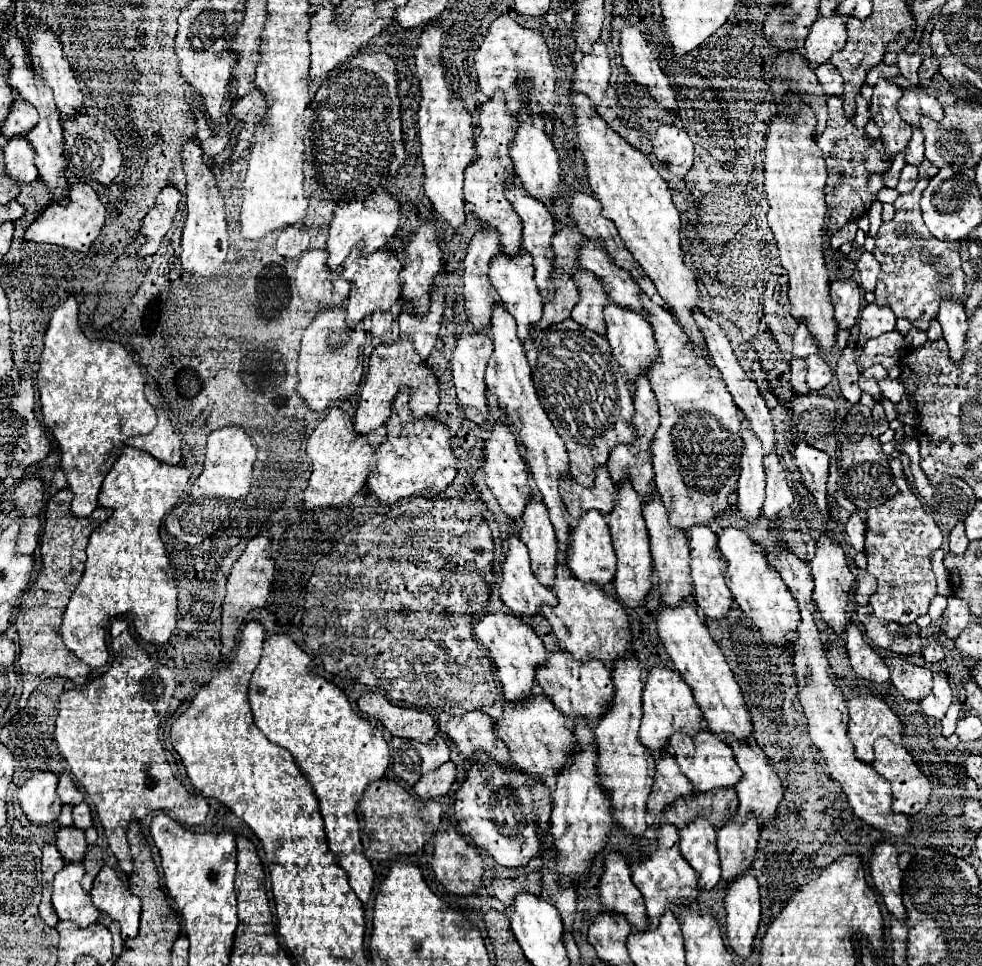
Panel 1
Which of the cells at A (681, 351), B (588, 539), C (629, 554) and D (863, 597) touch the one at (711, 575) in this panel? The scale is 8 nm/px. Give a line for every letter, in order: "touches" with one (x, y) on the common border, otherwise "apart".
A: touches (697, 525)
B: apart
C: apart
D: apart

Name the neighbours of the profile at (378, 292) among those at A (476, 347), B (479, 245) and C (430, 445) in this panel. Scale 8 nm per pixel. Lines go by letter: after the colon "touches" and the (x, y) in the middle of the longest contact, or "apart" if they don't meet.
A: apart
B: apart
C: apart

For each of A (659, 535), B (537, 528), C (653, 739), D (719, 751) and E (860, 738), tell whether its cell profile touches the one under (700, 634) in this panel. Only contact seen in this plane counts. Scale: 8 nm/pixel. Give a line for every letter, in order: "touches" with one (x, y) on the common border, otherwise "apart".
A: touches (676, 606)
B: apart
C: touches (691, 691)
D: touches (714, 734)
E: apart

